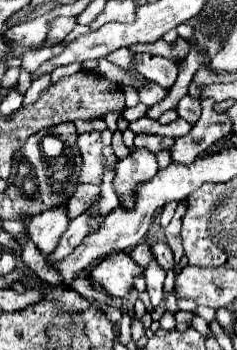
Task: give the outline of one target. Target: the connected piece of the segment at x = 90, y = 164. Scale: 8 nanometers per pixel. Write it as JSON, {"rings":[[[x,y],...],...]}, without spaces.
{"rings":[[[87,131],[77,137],[81,151],[81,173],[79,183],[101,183],[103,165],[115,165],[117,159],[111,151],[111,131]]]}

